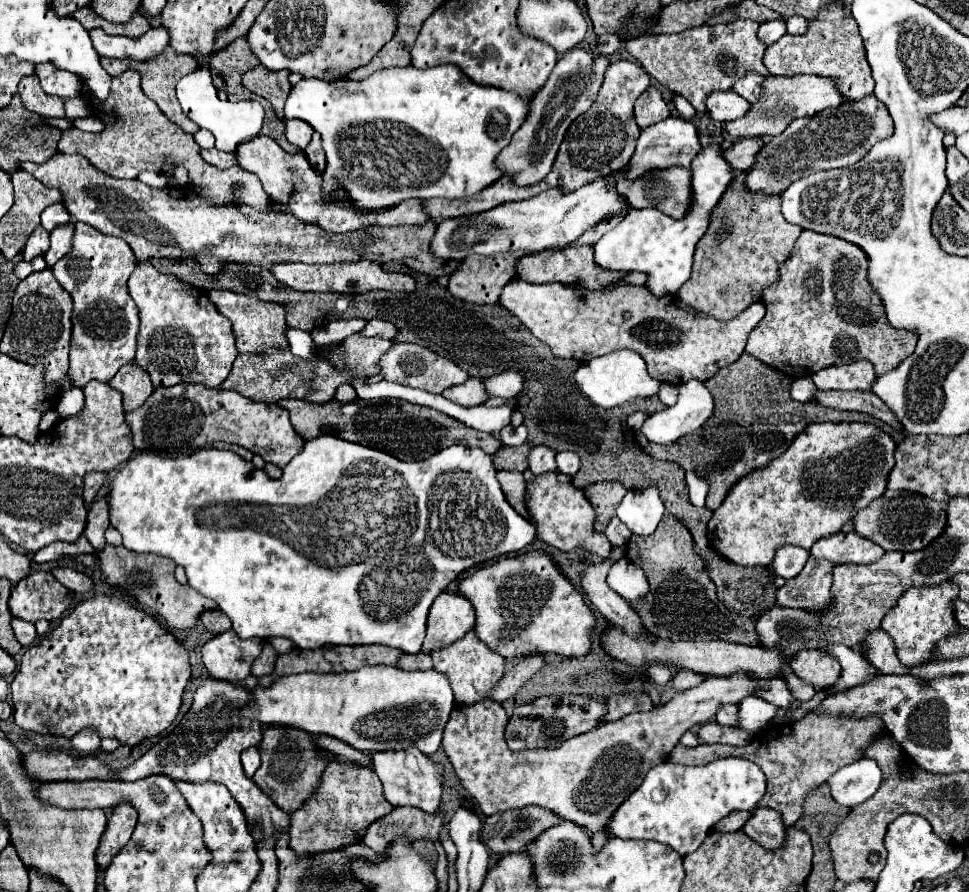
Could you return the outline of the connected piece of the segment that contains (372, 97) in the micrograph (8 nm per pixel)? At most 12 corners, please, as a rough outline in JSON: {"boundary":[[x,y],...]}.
{"boundary":[[454,64],[302,78],[324,200],[466,198],[532,96]]}

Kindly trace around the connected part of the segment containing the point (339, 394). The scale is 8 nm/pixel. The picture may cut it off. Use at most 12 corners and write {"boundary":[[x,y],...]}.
{"boundary":[[342,384],[336,390],[336,400],[356,400],[356,390],[352,384]]}

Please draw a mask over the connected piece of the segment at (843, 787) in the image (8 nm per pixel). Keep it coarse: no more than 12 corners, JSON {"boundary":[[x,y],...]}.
{"boundary":[[860,758],[828,778],[832,798],[848,808],[874,796],[882,772]]}

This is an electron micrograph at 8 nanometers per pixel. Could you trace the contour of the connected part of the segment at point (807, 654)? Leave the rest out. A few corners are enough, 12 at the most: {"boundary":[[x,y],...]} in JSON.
{"boundary":[[820,650],[798,652],[790,668],[816,688],[840,678],[838,660]]}

